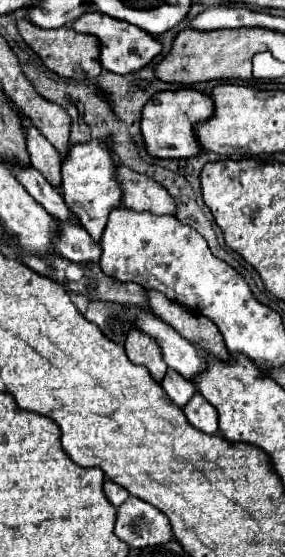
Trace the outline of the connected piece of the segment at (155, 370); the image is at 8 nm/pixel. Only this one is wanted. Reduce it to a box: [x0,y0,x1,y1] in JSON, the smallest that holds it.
[125,329,167,383]

